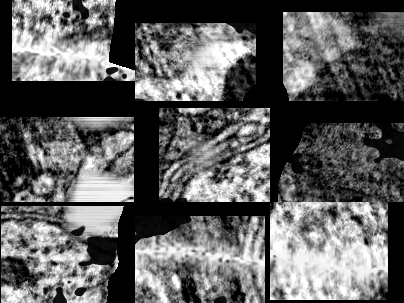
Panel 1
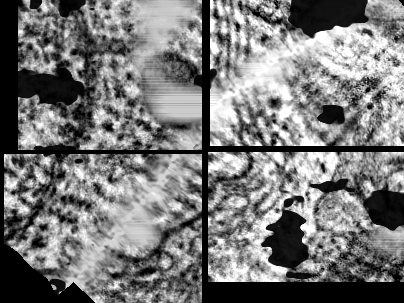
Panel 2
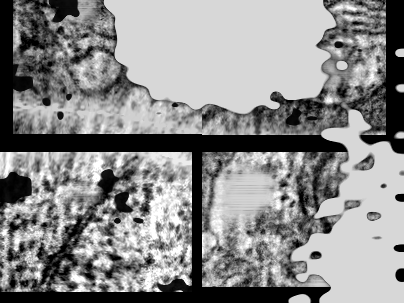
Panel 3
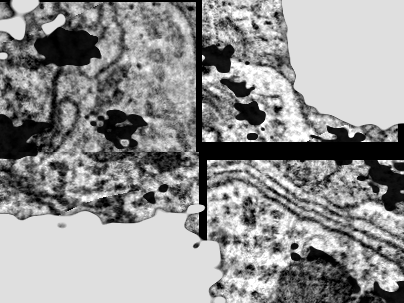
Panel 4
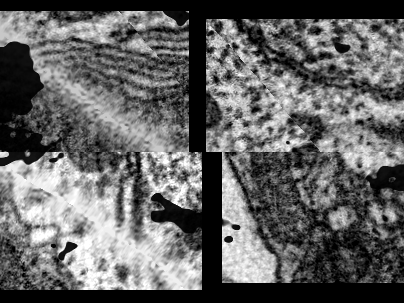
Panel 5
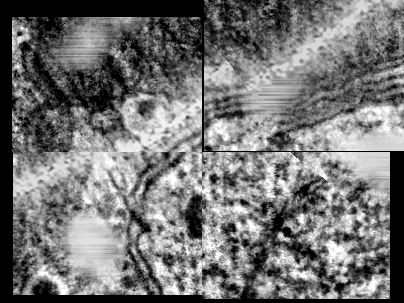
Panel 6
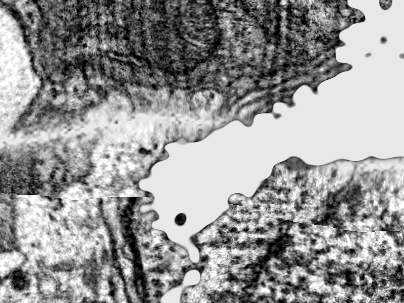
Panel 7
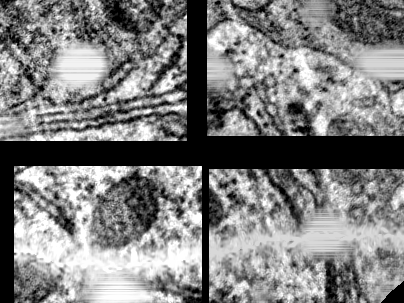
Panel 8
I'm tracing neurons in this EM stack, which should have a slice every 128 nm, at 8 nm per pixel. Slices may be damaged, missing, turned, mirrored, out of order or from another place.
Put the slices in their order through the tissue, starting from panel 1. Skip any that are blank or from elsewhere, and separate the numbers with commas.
1, 6, 5, 7, 3, 8, 2, 4

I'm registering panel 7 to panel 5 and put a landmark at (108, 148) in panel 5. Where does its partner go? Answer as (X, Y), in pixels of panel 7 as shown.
(298, 19)

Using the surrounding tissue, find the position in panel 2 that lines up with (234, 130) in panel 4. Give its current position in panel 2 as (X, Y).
(266, 158)

